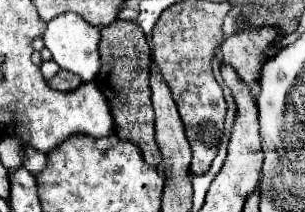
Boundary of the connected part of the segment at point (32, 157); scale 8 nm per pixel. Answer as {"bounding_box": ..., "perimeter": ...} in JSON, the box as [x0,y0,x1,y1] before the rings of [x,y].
{"bounding_box":[23,149,47,175],"perimeter":[[[27,149],[27,151],[25,151],[25,163],[23,163],[23,167],[25,167],[25,169],[31,167],[31,173],[33,173],[33,175],[39,175],[39,173],[45,171],[45,167],[47,167],[47,157],[45,157],[43,153],[39,153],[39,151]]]}

